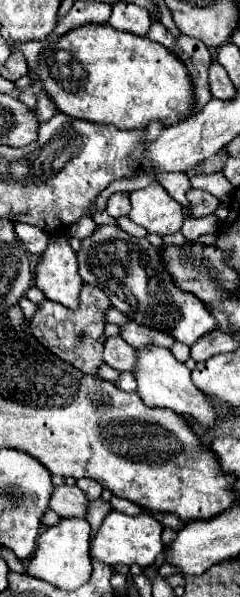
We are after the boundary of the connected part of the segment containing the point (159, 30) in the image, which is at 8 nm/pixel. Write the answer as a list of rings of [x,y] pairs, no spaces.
[[[154,22],[154,24],[152,24],[152,28],[148,30],[146,38],[154,40],[154,42],[160,42],[160,44],[166,46],[168,50],[172,50],[172,46],[174,46],[174,36],[172,36],[160,22]]]

